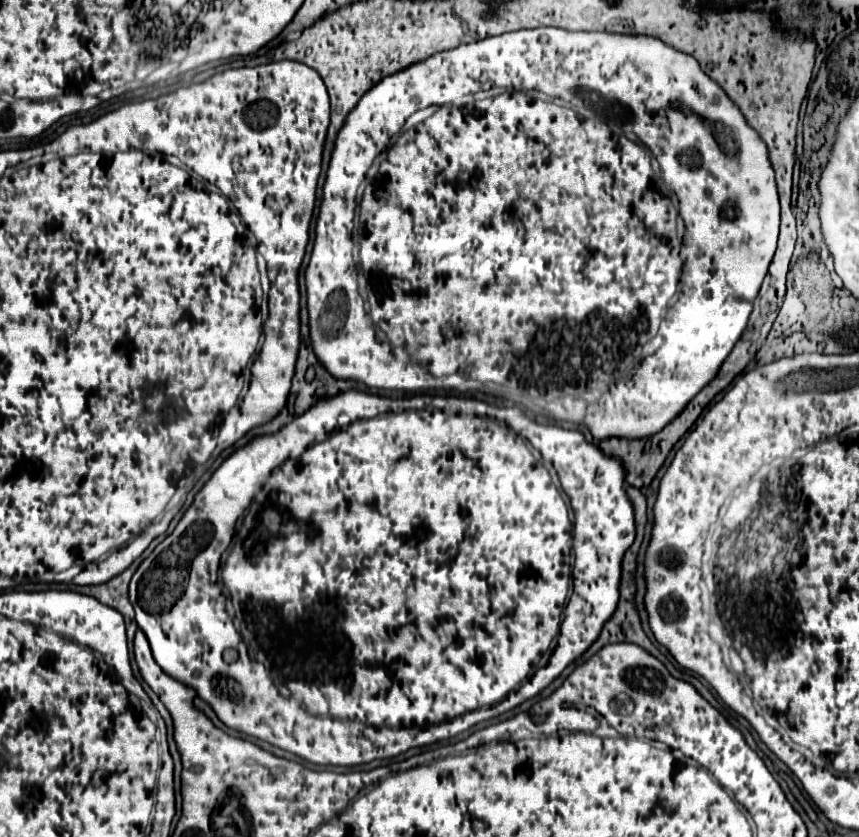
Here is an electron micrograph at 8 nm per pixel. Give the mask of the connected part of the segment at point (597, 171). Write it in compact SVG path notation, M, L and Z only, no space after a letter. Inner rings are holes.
M536 28L536 30L520 30L520 32L510 32L510 34L502 34L502 36L494 36L494 38L486 38L486 40L482 40L482 42L474 42L474 44L462 44L462 46L458 46L458 48L454 48L454 50L448 50L448 52L442 52L442 54L436 54L436 56L434 56L434 58L428 58L428 60L426 60L426 62L418 62L418 64L414 64L414 66L410 66L410 68L406 68L406 70L400 70L400 72L398 72L398 74L392 74L392 76L386 76L386 78L384 78L384 80L382 80L382 82L378 82L378 86L374 86L374 90L370 90L370 94L366 94L366 96L362 96L362 102L358 102L358 106L356 106L356 108L354 108L354 110L352 110L352 114L350 114L350 116L348 116L348 120L346 120L346 124L344 124L344 126L342 126L342 130L340 130L340 134L338 134L338 138L336 138L336 146L334 146L334 152L332 152L332 160L330 160L330 168L328 168L328 176L326 176L326 184L324 184L324 200L322 200L322 206L320 206L320 216L318 216L318 224L316 224L316 240L314 240L314 250L312 250L312 258L310 258L310 264L308 264L308 268L306 268L306 288L308 288L308 312L310 312L310 338L312 338L312 346L314 346L314 352L316 352L316 356L318 356L318 360L322 360L322 364L324 364L324 366L326 366L326 370L328 370L328 372L330 372L330 374L332 374L332 376L334 376L334 378L342 378L342 380L356 380L356 382L364 382L364 384L366 384L366 386L370 386L370 388L384 388L384 390L402 390L402 392L418 392L418 390L426 390L426 388L430 388L430 386L438 386L438 382L440 382L440 376L450 376L450 374L466 374L466 376L470 376L470 378L472 378L472 380L478 380L478 382L494 382L494 384L498 384L498 386L500 386L500 390L496 390L496 388L486 388L486 386L484 386L484 384L482 384L482 386L476 386L476 388L478 388L478 390L480 390L480 392L486 392L486 394L494 394L494 392L496 392L496 396L500 396L500 398L506 398L506 400L510 400L510 398L512 398L512 400L514 400L514 402L516 402L516 404L524 404L524 406L528 406L528 408L532 408L532 410L548 410L548 412L550 412L550 410L552 410L552 404L554 404L554 408L558 408L558 406L560 406L560 412L558 412L558 410L554 410L554 414L556 414L556 416L554 416L554 418L566 418L566 420L570 420L570 422L576 422L576 424L586 424L586 426L588 426L588 428L590 428L590 432L592 432L592 436L594 436L594 438L596 438L596 440L602 440L602 438L612 438L612 436L618 436L618 438L622 438L622 436L628 436L628 438L642 438L642 436L644 436L644 438L646 438L646 436L650 436L650 434L656 434L656 432L658 432L658 430L662 430L662 428L664 428L664 426L666 426L666 424L668 424L668 422L672 422L672 420L674 420L674 418L676 418L676 416L678 416L678 414L680 414L680 412L682 412L682 410L684 410L684 408L686 408L686 404L688 404L688 402L690 402L690 400L692 400L692 398L694 398L694 396L696 396L696 394L698 394L698 392L700 392L700 390L702 390L702 388L704 388L704 386L706 386L706 384L708 384L708 382L710 382L710 380L712 380L712 378L714 378L714 376L716 376L716 374L718 374L718 370L720 370L720 366L722 366L722 362L724 362L724 358L726 358L726 356L728 356L728 354L730 354L730 350L732 350L732 348L734 348L734 344L736 344L736 342L738 342L738 338L740 338L740 336L742 336L742 332L744 332L744 328L746 328L746 322L748 322L748 316L750 316L750 312L752 312L752 302L754 302L754 298L756 298L756 294L758 294L758 290L760 290L760 286L762 286L762 280L764 280L764 276L766 276L766 272L768 272L768 264L770 264L770 260L772 260L772 256L774 256L774 250L776 250L776 240L778 240L778 226L780 226L780 204L778 204L778 192L776 192L776 182L774 182L774 170L772 170L772 166L770 166L770 160L768 160L768 150L766 150L766 144L764 144L764 142L762 142L762 140L760 140L760 138L758 138L758 134L756 134L756 132L754 132L754 130L752 130L752 128L750 128L750 126L748 126L748 124L746 124L746 120L744 120L744 116L742 116L742 114L740 114L740 110L738 110L738 108L734 108L734 102L730 102L730 98L728 98L728 96L726 96L726 92L724 92L724 90L722 90L722 88L720 88L720 86L718 86L718 84L716 84L716 82L714 82L714 80L710 80L710 78L708 78L708 76L706 76L706 74L704 74L704 72L702 72L702 70L700 70L700 66L698 66L698 62L696 62L696 60L694 60L694 58L692 58L692 56L686 56L686 54L682 54L682 52L678 52L678 50L674 50L674 48L670 48L670 46L666 46L666 44L664 44L664 42L662 42L662 40L658 40L658 38L652 38L652 36L624 36L624 34L606 34L606 32L566 32L566 30L558 30L558 28ZM428 106L440 106L440 108L438 108L438 112L436 112L436 114L434 114L434 116L432 116L432 118L428 118L428 120L426 120L426 122L422 122L422 124L418 124L418 126L416 126L416 128L414 128L414 130L402 130L402 128L404 128L404 124L406 124L406 120L408 120L408 118L410 118L410 116L412 116L412 114L414 114L414 112L416 112L416 110L420 110L420 108L428 108ZM598 118L606 118L606 120L612 120L612 122L614 122L614 124L620 124L620 126L628 126L628 128L630 128L630 130L632 130L632 132L634 132L634 134L636 134L636 136L640 136L640 144L644 144L644 146L646 146L646 148L650 148L650 152L652 152L652 154L654 154L654 156L662 156L662 164L660 164L660 170L662 170L662 178L664 178L664 181L663 181L663 180L662 180L662 179L657 179L657 180L656 180L656 179L655 179L655 178L654 178L654 174L653 174L653 170L652 170L652 168L650 168L650 158L648 158L648 156L646 156L646 152L644 152L644 148L642 148L642 146L640 146L640 144L636 144L636 142L630 142L630 140L626 140L626 138L624 138L624 136L616 136L616 134L612 134L612 130L610 130L610 128L608 128L608 126L606 126L606 124L604 124L604 122L600 122L600 120L598 120ZM396 134L398 134L398 140L396 140L396 142L394 142L394 144L390 144L390 140L392 140L392 138L394 138L394 136L396 136ZM384 150L386 150L386 158L384 158L384 160L382 160L382 164L380 164L380 174L382 174L382 190L380 190L380 184L374 184L374 186L370 186L370 188L368 188L368 190L366 190L366 194L364 194L364 196L362 196L362 202L360 202L360 220L362 220L362 224L366 224L366 236L364 236L364 240L362 240L362 242L360 242L360 260L358 260L358 262L356 262L356 260L354 260L354 258L352 258L352 232L350 232L350 230L352 230L352 218L354 218L354 208L356 208L356 192L358 192L358 188L360 188L360 184L362 184L362 182L364 182L364 178L366 178L366 172L368 172L368 170L370 170L370 166L372 166L372 162L374 162L374 158L376 158L376 156L378 156L378 154L382 154L382 152L384 152ZM440 170L442 170L442 184L428 184L428 182L430 182L430 176L436 176L436 174L438 174L438 176L436 176L436 180L438 180L438 178L440 178ZM358 264L360 264L360 268L362 268L362 270L364 270L364 274L366 274L366 278L368 278L368 280L370 280L370 284L372 284L372 292L374 292L374 294L370 294L370 298L368 298L368 300L370 300L370 306L372 306L372 308L370 308L370 316L368 316L368 312L366 312L366 310L364 310L364 300L362 300L362 298L360 298L360 292L358 292ZM679 278L680 278L680 282L682 282L682 290L680 290L680 296L678 296L678 298L676 298L676 302L674 302L674 306L672 306L672 308L670 308L670 312L668 312L668 314L666 314L666 310L668 310L668 306L669 306L669 305L670 305L670 301L671 301L671 300L673 300L673 299L674 299L674 298L675 298L675 296L676 296L676 294L677 294L677 292L678 292L678 287L677 287L677 285L678 285L678 282L679 282ZM664 316L666 316L666 320L668 320L668 322L670 322L670 328L672 328L672 332L670 332L670 336L666 336L666 342L664 342L664 346L662 346L662 348L660 348L660 344L661 344L661 343L662 343L662 340L663 340L663 339L664 339L664 338L663 338L663 336L662 336L662 335L660 335L660 334L657 334L657 335L656 335L656 332L658 332L658 324L660 324L660 322L662 322L662 320L664 320ZM374 324L384 324L384 328L386 328L386 334L388 334L388 338L390 338L390 342L392 342L392 344L404 344L404 346L406 346L406 350L408 350L408 352L410 352L410 354L412 354L412 356L414 356L414 358L416 358L416 360L418 360L418 362L422 362L422 366L424 366L424 368L426 368L426 370L428 370L428 372L424 372L424 370L422 370L422 366L420 366L420 368L414 368L414 370L410 370L410 368L404 368L404 366L402 366L402 364L398 364L398 362L396 362L396 358L394 358L394 352L392 352L392 346L390 346L390 344L384 344L384 342L382 342L382 340L380 340L380 338L376 338L376 330L374 330ZM566 328L572 328L572 336L570 336L570 338L574 338L574 336L576 336L576 338L574 338L574 348L564 348L564 350L566 350L566 356L562 356L562 354L558 354L558 356L556 356L556 350L554 350L554 348L560 348L560 340L568 340L568 338L566 338L566 336L568 336L568 334L566 334L566 332L568 332L568 330L566 330ZM540 348L552 348L552 350L546 350L546 354L544 354L544 356L542 356L542 358L538 358L538 354L540 354ZM540 362L544 362L544 366L546 366L546 362L548 362L548 366L550 366L550 368L548 368L548 366L546 366L546 372L548 372L548 374L550 374L550 376L552 376L552 378L550 378L550 382L552 382L552 384L554 384L554 390L556 390L556 388L558 388L558 390L562 390L562 388L564 388L564 392L548 392L548 394L546 394L546 400L548 400L548 402L546 402L546 400L544 400L544 394L538 394L538 364L540 364Z

